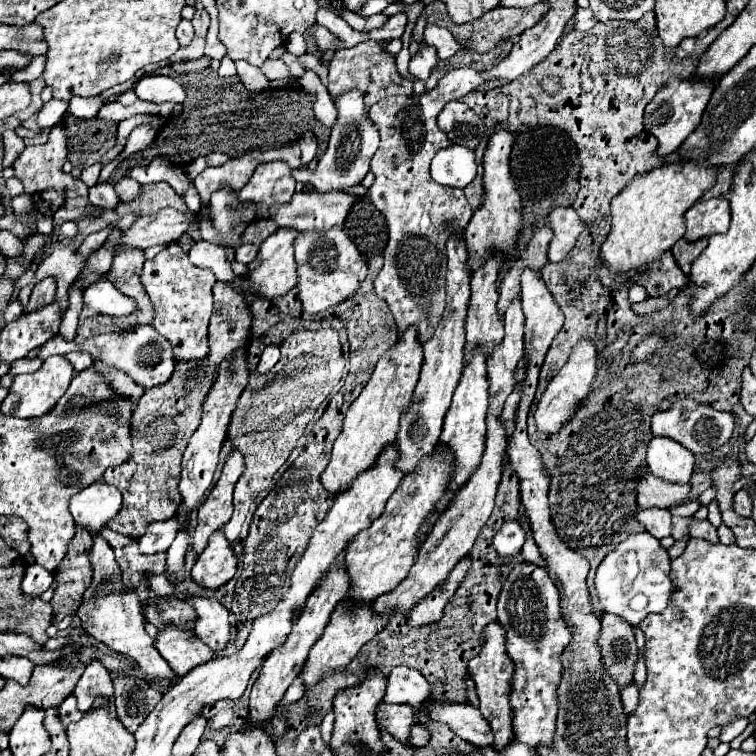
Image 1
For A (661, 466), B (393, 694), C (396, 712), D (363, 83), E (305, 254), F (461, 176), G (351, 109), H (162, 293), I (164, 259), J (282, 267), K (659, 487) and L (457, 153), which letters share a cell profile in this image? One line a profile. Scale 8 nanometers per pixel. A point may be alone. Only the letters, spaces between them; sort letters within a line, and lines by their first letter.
A
B
C
D
E
F L
G
H I
J
K

